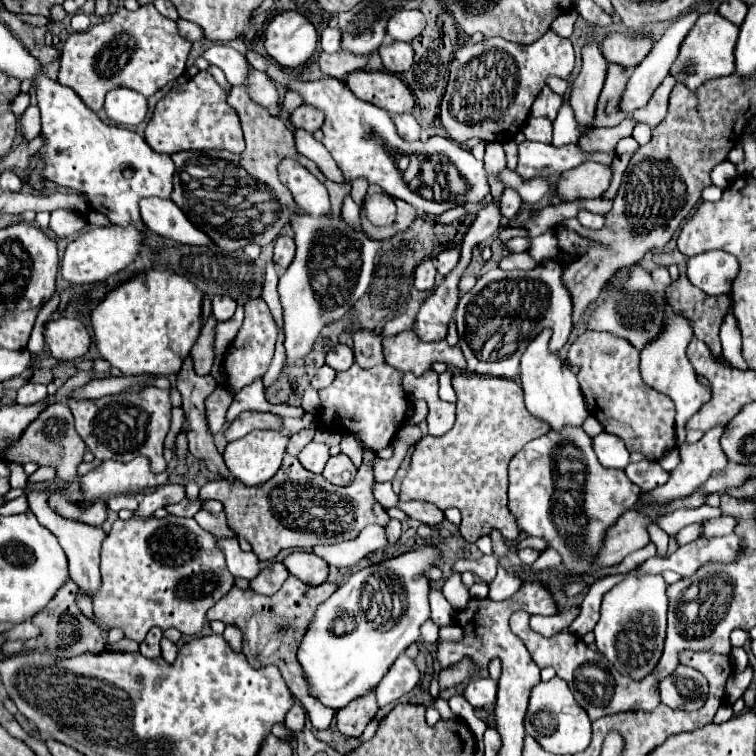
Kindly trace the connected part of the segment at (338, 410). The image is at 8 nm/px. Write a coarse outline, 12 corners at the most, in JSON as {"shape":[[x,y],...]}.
{"shape":[[356,362],[318,390],[320,426],[378,452],[406,420],[402,372]]}

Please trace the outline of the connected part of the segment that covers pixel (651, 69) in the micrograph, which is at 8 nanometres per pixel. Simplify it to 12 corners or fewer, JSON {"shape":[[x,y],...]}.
{"shape":[[700,12],[680,18],[630,72],[624,112],[648,104]]}

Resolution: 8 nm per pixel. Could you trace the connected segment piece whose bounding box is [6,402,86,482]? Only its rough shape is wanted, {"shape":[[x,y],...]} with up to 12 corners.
{"shape":[[66,404],[48,406],[6,452],[72,482],[86,444]]}

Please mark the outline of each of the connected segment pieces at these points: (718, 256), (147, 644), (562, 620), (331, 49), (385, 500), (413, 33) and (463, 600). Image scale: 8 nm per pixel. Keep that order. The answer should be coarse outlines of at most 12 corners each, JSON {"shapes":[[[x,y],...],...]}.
{"shapes":[[[724,250],[686,262],[688,280],[710,296],[728,294],[738,260]],[[152,628],[140,644],[140,654],[158,658],[162,630]],[[574,606],[556,616],[532,616],[534,632],[550,638],[568,628],[578,614]],[[340,28],[322,32],[322,50],[328,54],[340,50]],[[374,482],[374,498],[384,508],[398,504],[392,484]],[[398,10],[388,20],[392,40],[414,40],[426,26],[420,10]],[[460,574],[446,580],[442,592],[454,610],[466,608],[468,588]]]}

